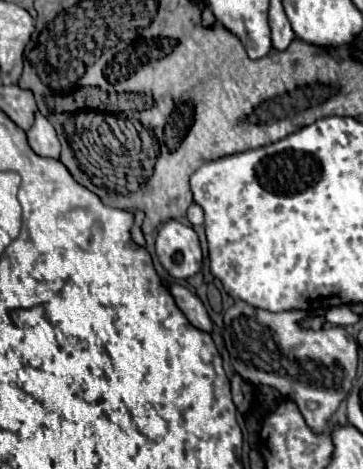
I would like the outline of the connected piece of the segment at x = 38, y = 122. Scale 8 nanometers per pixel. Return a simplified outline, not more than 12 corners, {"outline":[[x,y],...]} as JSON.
{"outline":[[35,113],[27,131],[31,149],[59,159],[61,143],[53,125]]}

